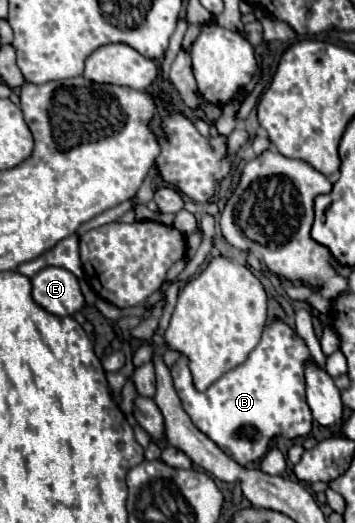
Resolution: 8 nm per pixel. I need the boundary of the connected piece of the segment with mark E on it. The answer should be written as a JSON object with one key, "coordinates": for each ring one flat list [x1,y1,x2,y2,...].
{"coordinates":[[44,268,32,276,32,298,56,316,72,316,84,306,78,280,66,268]]}

